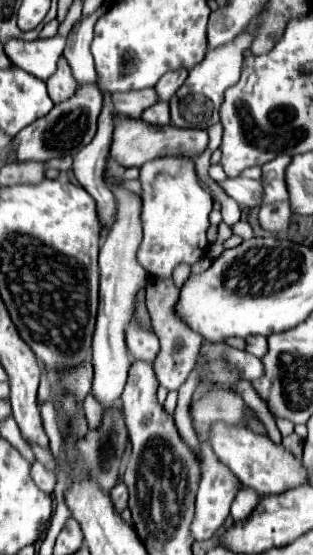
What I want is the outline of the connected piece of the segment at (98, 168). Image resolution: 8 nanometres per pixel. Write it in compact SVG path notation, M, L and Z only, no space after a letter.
M103 94L103 108L101 108L101 114L99 114L99 128L97 128L97 134L95 138L77 152L75 156L75 162L73 162L73 168L75 168L75 176L77 180L81 182L81 186L95 198L97 202L97 212L99 212L99 218L101 218L101 224L111 224L115 220L115 196L113 192L109 190L109 186L105 184L103 180L103 172L105 172L105 162L107 162L107 156L109 156L109 146L111 146L111 134L113 134L113 120L117 116L117 112L113 110L113 104L111 104L111 98L109 94Z

